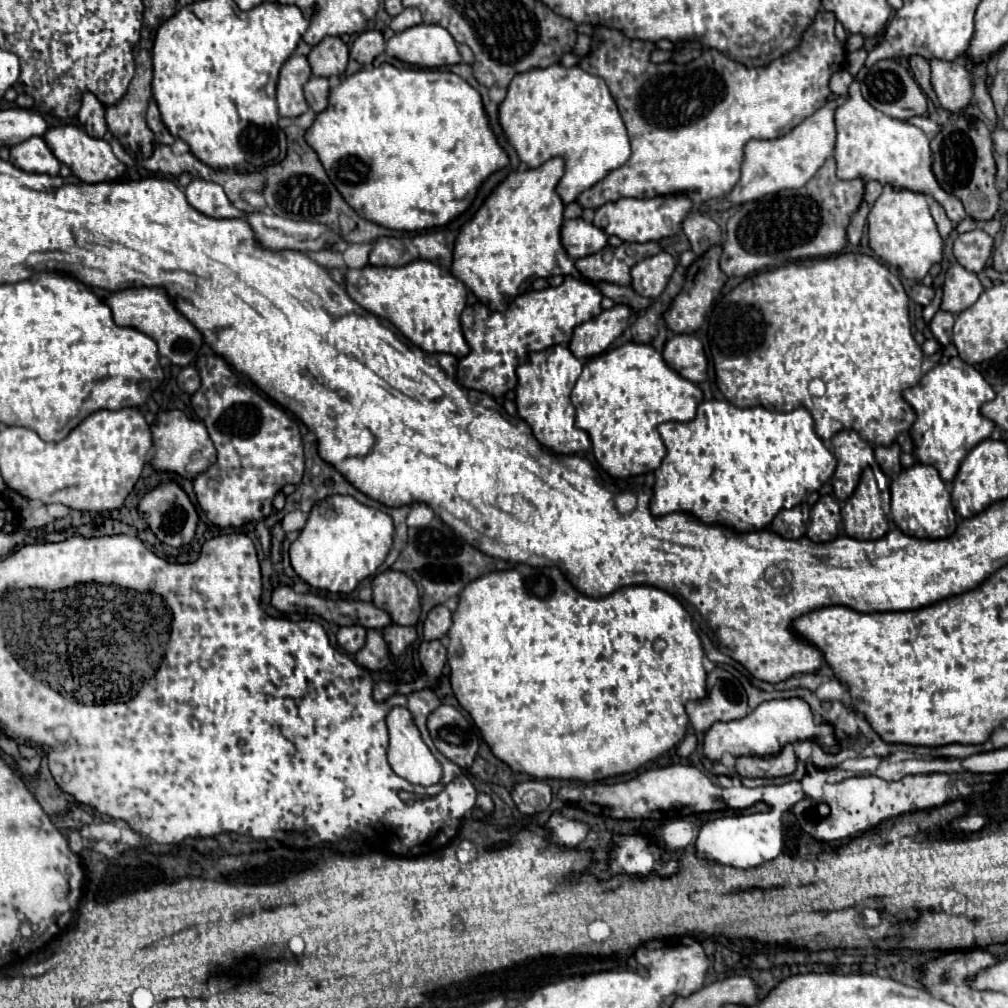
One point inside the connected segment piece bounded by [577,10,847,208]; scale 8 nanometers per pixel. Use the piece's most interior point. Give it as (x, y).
(688, 125)

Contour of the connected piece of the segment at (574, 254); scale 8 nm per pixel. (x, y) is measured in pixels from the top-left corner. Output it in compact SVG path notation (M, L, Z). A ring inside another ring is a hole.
M581 218L565 220L563 230L561 230L561 240L563 240L567 254L575 260L581 256L589 256L593 252L599 252L601 248L605 248L609 244L607 242L609 236L601 228L587 224Z

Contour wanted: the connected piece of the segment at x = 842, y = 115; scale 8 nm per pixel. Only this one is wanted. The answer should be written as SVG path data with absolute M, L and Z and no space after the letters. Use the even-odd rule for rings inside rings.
M853 80L849 86L851 98L841 104L835 110L835 124L837 124L837 144L835 144L835 160L837 160L837 176L841 180L853 180L861 178L863 182L877 180L883 186L889 184L895 190L909 190L909 192L921 192L931 196L935 202L943 206L951 222L961 222L967 214L961 204L961 200L949 192L945 192L935 174L933 174L933 150L931 140L923 130L917 126L895 120L885 116L883 112L877 112L867 100L863 100L859 92L861 82Z

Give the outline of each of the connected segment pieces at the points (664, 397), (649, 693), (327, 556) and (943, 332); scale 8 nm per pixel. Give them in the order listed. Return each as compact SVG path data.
M627 342L619 348L613 348L601 356L591 358L585 364L571 392L571 402L577 410L577 418L575 418L577 428L589 434L595 460L611 478L617 478L617 480L657 470L667 454L663 440L659 438L657 426L673 420L675 422L693 420L701 400L703 400L701 390L693 382L681 378L675 370L671 370L655 348L645 344L633 344L633 342Z
M539 568L531 576L523 576L517 570L491 572L473 580L473 584L467 584L463 588L447 636L449 636L447 662L451 668L451 688L459 704L469 712L473 722L479 726L485 742L489 744L491 752L497 758L507 762L513 770L525 772L539 780L561 778L561 780L593 782L637 770L639 766L671 750L673 746L677 746L677 742L685 738L689 726L685 704L689 700L699 700L707 694L705 690L707 672L703 668L705 652L693 628L693 620L677 598L655 586L625 586L605 598L589 598L577 592L565 580L559 568Z
M329 496L317 502L299 538L289 548L291 566L311 588L333 594L351 594L357 584L375 574L393 542L393 520L389 514L369 508L351 496Z
M937 312L929 324L933 338L941 344L941 346L949 346L953 340L953 314L949 312Z

